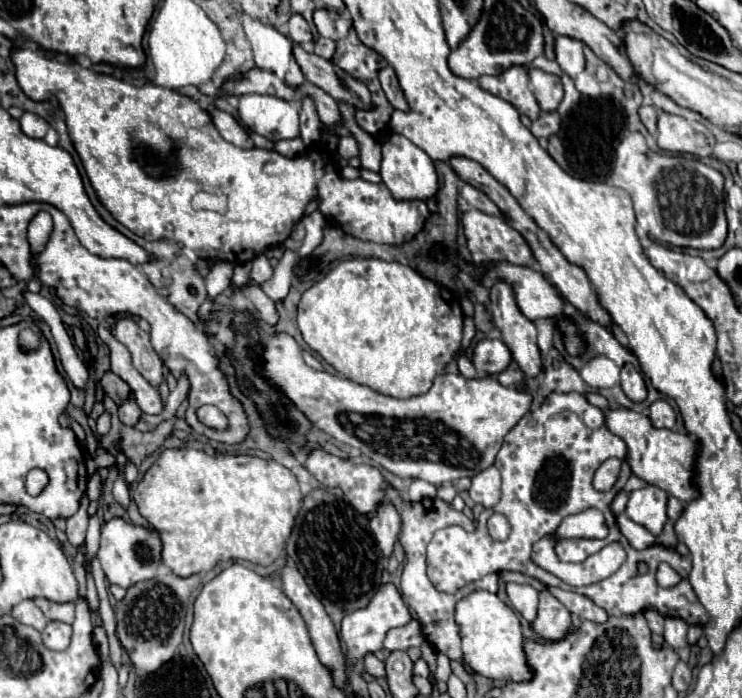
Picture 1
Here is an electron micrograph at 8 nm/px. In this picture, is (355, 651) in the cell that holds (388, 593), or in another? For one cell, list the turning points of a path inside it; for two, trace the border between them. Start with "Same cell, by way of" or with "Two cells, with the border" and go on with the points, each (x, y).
Same cell, by way of (350, 645)

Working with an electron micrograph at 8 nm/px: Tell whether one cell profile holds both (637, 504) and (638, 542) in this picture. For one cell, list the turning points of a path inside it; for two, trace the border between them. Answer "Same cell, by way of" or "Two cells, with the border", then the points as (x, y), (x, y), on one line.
Two cells, with the border (624, 512), (632, 521), (634, 521), (634, 523), (637, 523), (638, 525), (645, 527), (653, 536), (655, 536)

